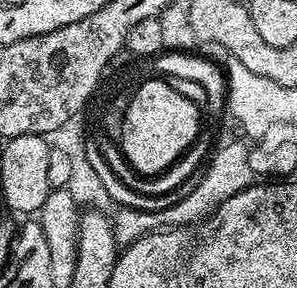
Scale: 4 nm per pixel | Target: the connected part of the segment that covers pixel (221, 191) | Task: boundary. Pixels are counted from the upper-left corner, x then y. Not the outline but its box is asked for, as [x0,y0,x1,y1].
[113,140,257,246]

